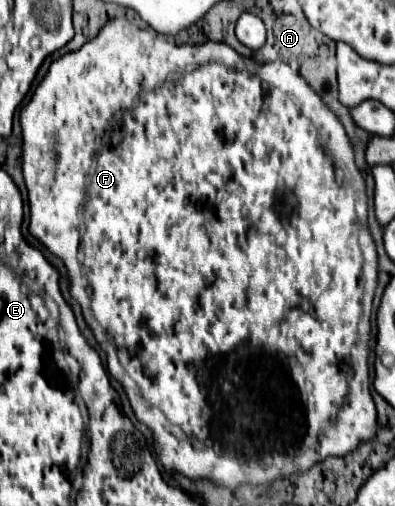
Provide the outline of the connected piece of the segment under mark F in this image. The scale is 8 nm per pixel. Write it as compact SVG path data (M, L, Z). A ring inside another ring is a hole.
M110 18L96 38L50 64L50 70L36 88L32 100L20 112L22 174L30 198L28 230L64 262L70 278L70 294L80 304L86 324L96 338L98 320L104 330L102 346L106 348L112 344L116 350L112 352L114 358L108 362L108 370L122 384L137 420L152 431L156 454L166 472L182 474L190 480L210 480L218 486L228 486L230 490L236 490L240 484L270 486L274 480L282 478L284 472L302 474L308 466L322 462L326 456L346 456L362 442L372 440L378 430L378 414L368 378L368 344L374 290L378 284L378 254L368 228L366 182L354 164L354 148L350 138L346 138L340 118L324 106L320 94L316 94L306 82L296 90L296 98L286 92L288 88L280 88L280 66L285 63L256 64L238 54L232 46L218 42L182 46L188 48L178 48L160 34L142 30L126 18ZM208 60L226 66L198 66ZM60 168L64 168L62 184ZM198 386L202 386L204 392L198 392ZM242 406L254 406L254 430L252 418Z

